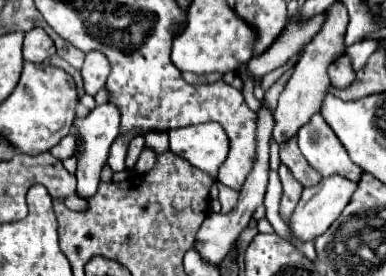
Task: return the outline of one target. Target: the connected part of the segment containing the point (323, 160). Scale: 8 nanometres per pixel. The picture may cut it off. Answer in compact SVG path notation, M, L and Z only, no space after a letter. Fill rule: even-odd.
M316 113L304 127L300 127L298 147L310 167L314 167L322 177L340 175L358 183L364 173L358 165L350 163L346 149L342 143L338 143L338 137L320 113Z

